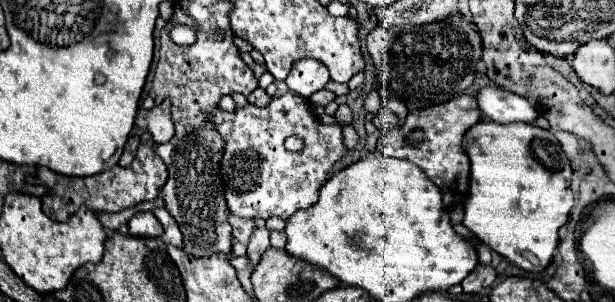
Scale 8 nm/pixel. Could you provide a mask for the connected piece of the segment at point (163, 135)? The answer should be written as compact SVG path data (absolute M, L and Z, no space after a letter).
M163 100L159 106L155 106L153 110L147 112L147 130L153 134L153 140L157 144L165 144L173 138L175 130L173 130L173 122L171 122L171 114L169 114L169 100Z

